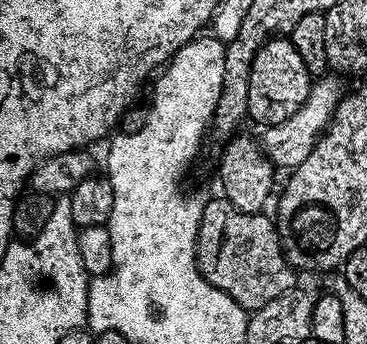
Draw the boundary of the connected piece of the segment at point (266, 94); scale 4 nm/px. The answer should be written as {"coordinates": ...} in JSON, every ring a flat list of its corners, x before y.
{"coordinates":[[291,37,269,38,268,43,254,56,254,64,250,68,248,118,260,122,261,127,282,124,282,120,290,120,290,116,294,116,294,112,302,108,313,81,313,75,309,74,306,64,302,64,302,56,298,56,298,48,294,48]]}

